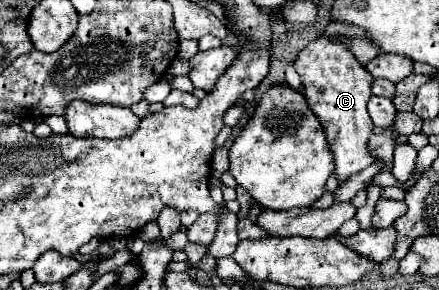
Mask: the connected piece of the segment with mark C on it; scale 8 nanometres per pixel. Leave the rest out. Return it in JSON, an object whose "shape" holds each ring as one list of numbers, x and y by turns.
{"shape":[[318,37,310,41,296,57,294,69,304,81,304,95,308,99,310,109,314,115,320,119,330,151,334,153,334,163,336,169,334,173,338,175,340,181,348,179,352,173,372,165,372,157,368,155,366,143,368,137,372,135,372,119,366,111,366,103,370,99,370,85,372,85,372,75,356,61,354,53,340,41,328,39,328,37]]}

